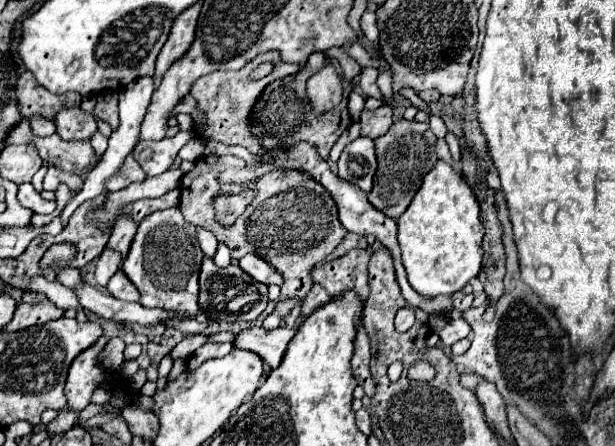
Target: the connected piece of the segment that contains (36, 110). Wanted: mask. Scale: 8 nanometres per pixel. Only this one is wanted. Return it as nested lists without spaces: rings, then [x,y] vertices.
[[[28,71],[18,75],[16,79],[16,101],[22,117],[44,117],[48,121],[54,121],[56,113],[62,107],[80,107],[80,95],[52,95],[50,91],[44,91]]]

